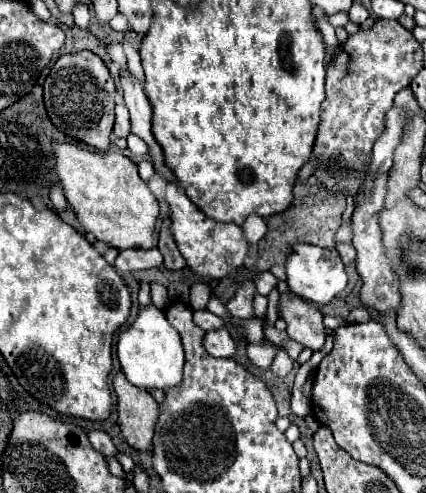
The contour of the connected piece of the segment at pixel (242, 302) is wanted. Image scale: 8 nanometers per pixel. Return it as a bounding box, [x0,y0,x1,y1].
[226,281,256,319]

